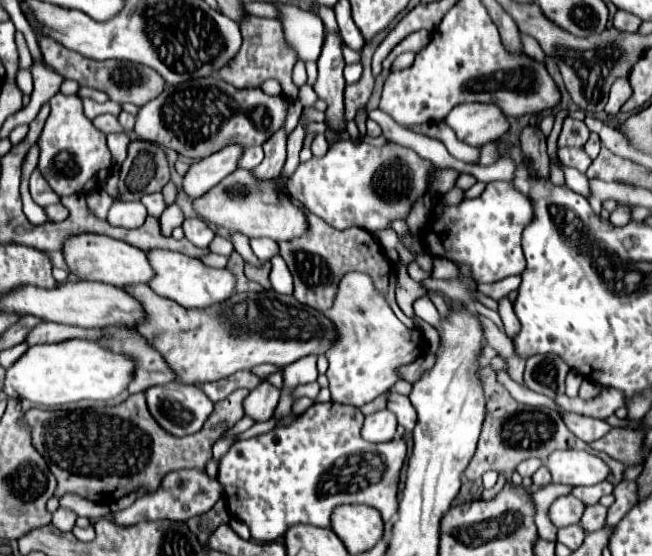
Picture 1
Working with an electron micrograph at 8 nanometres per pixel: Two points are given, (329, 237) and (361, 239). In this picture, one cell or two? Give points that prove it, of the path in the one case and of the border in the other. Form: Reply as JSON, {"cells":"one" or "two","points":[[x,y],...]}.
{"cells":"one","points":[[347,235]]}

